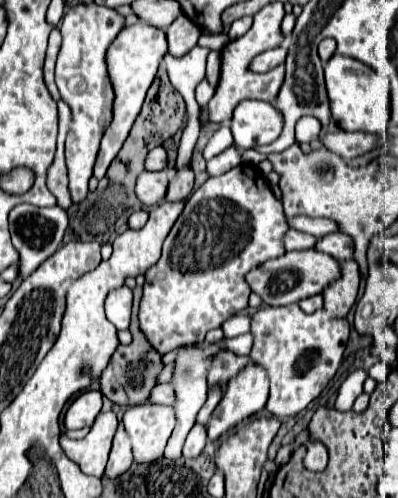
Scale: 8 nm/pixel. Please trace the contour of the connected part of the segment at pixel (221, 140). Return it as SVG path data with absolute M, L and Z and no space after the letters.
M222 124L222 126L220 126L220 130L210 138L208 148L210 148L210 152L218 154L218 152L226 150L232 142L234 142L234 140L232 140L232 134L230 134L230 126L228 126L228 124Z

